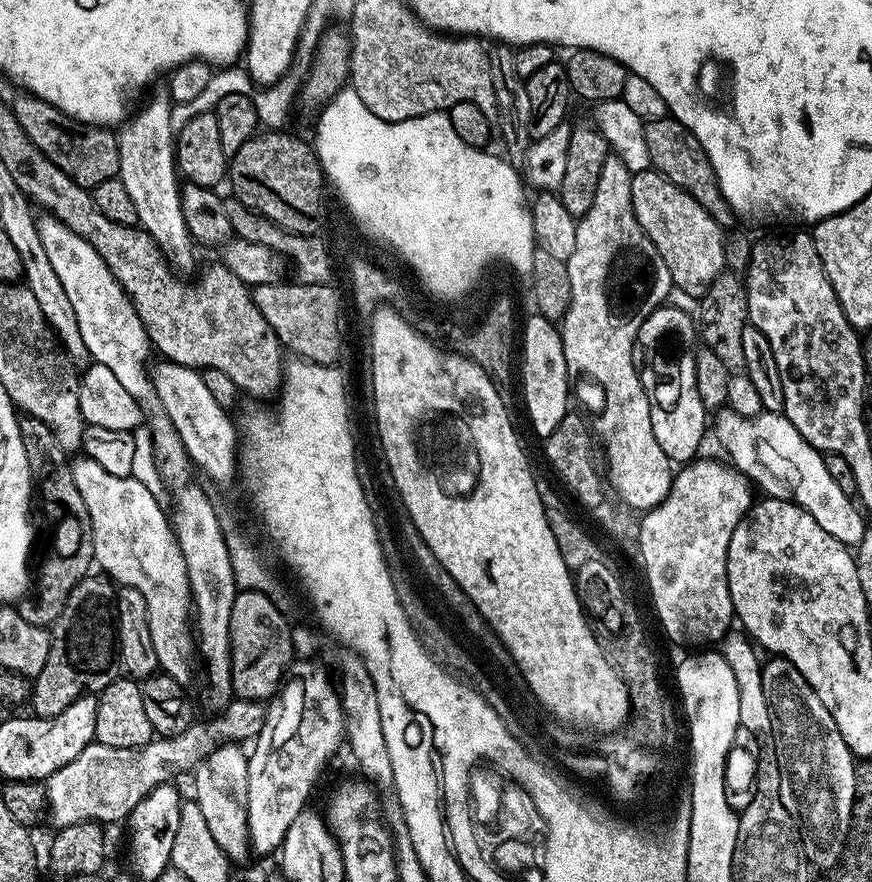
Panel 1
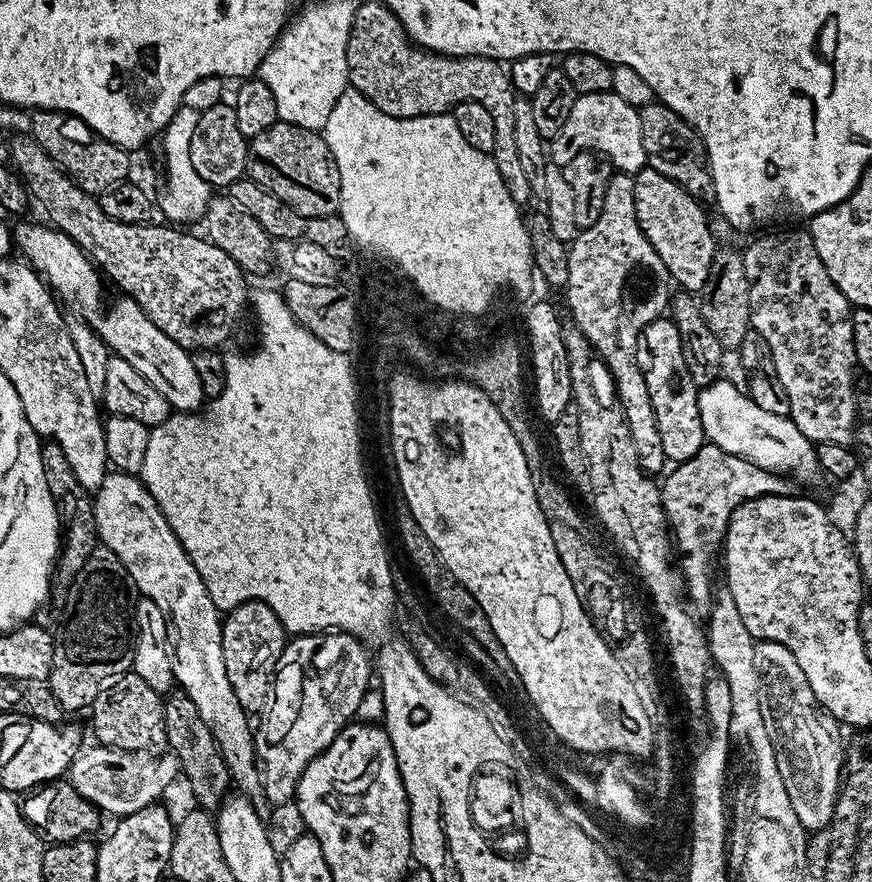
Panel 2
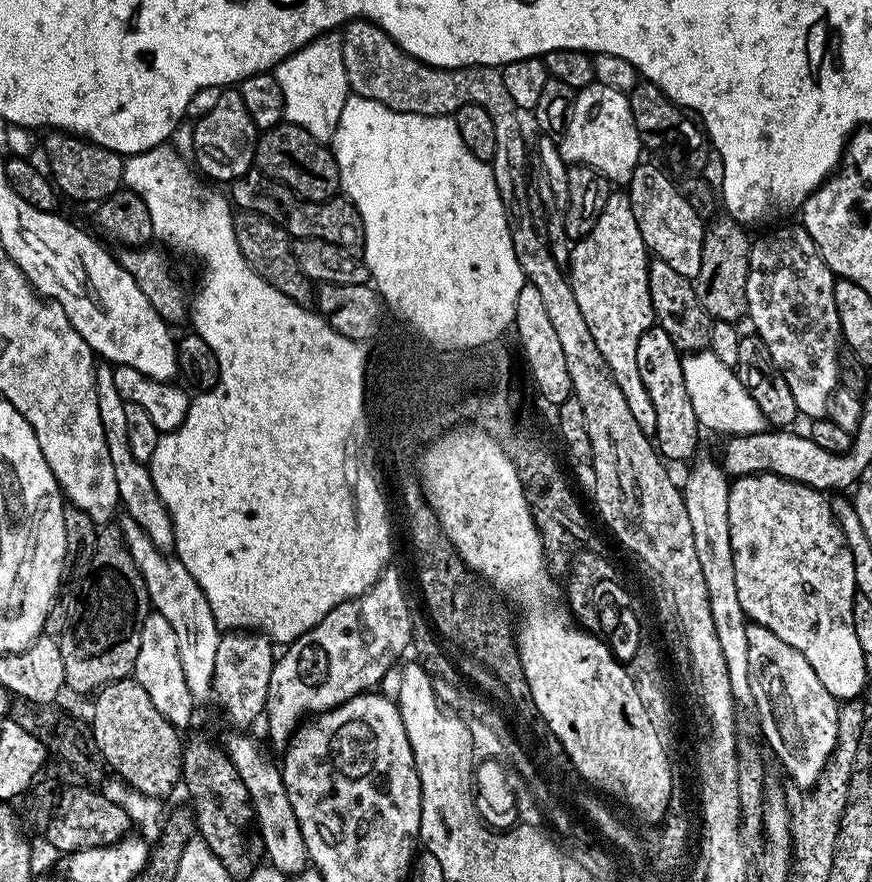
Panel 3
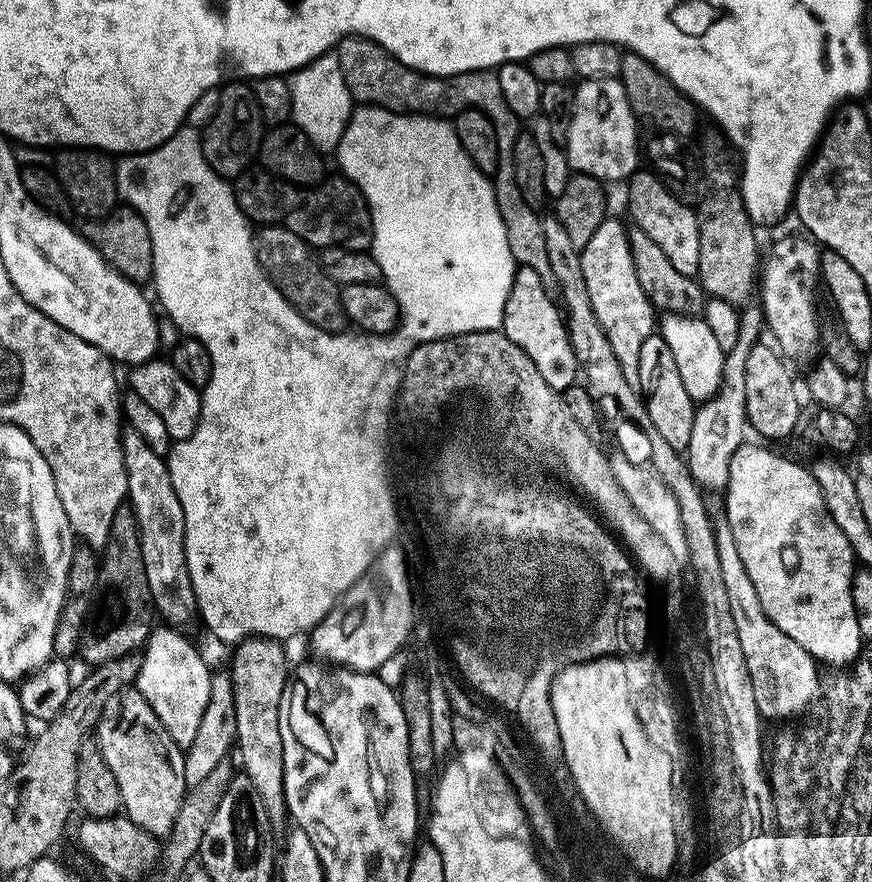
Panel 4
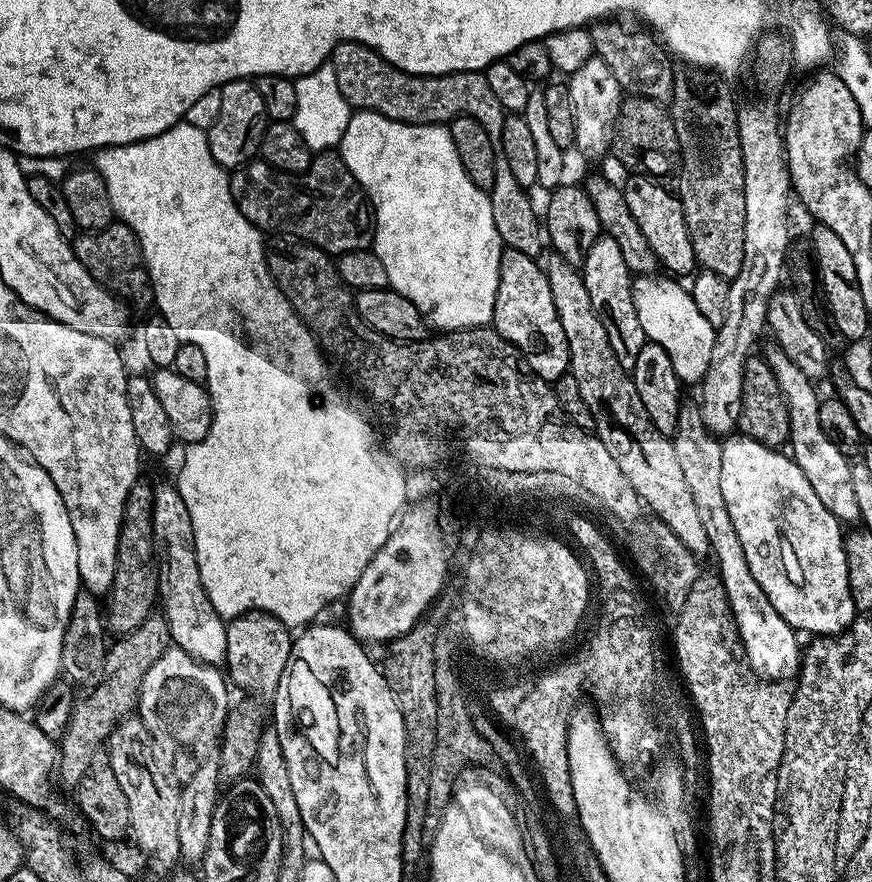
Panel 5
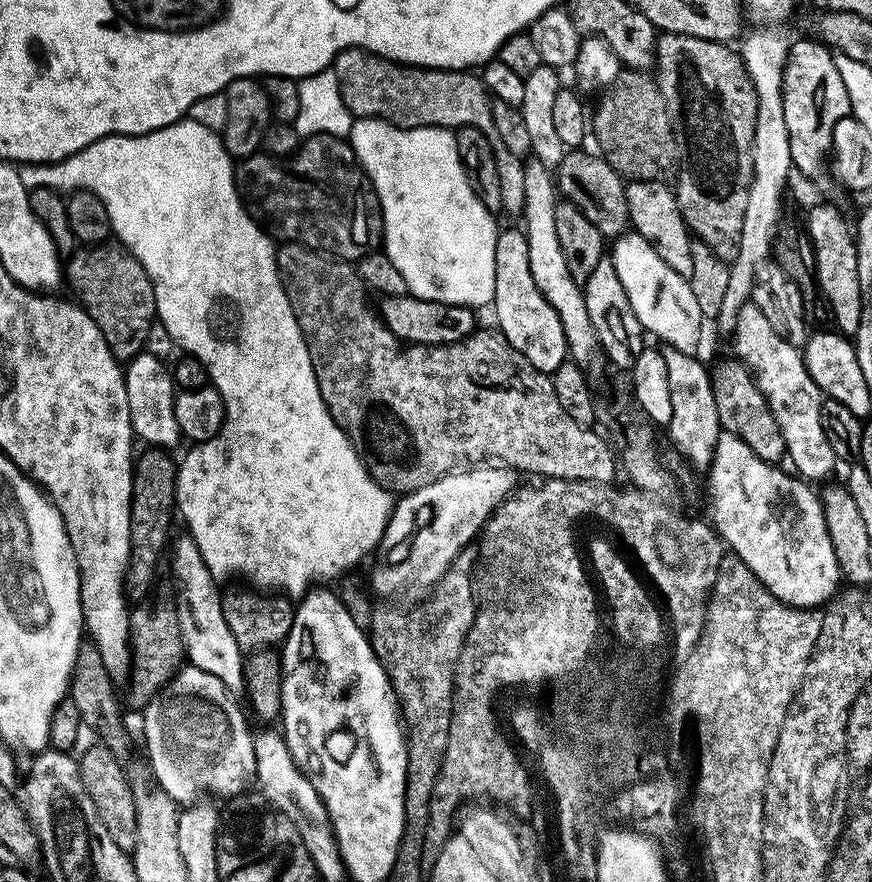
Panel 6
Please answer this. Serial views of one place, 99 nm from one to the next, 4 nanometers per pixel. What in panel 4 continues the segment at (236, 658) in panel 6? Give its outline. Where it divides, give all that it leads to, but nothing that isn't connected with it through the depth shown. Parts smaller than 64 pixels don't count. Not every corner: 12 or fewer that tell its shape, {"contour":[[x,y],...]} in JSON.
{"contour":[[120,434],[127,503],[165,625],[197,615],[165,457]]}

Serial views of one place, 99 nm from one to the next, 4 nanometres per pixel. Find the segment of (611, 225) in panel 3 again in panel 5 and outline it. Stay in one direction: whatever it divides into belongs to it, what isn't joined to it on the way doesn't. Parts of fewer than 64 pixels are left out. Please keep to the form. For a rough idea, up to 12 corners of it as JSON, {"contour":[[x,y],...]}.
{"contour":[[601,234],[582,271],[620,365],[631,370],[646,337],[634,273]]}

